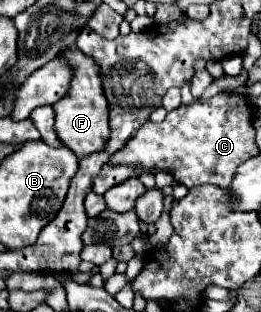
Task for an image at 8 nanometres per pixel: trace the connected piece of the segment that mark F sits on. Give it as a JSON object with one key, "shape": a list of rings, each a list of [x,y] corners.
{"shape":[[[65,49],[61,57],[73,69],[73,79],[65,97],[53,105],[55,131],[65,147],[69,147],[77,157],[85,157],[103,149],[109,139],[109,103],[103,93],[99,65],[91,57],[85,57],[85,53],[81,53],[79,49]]]}

